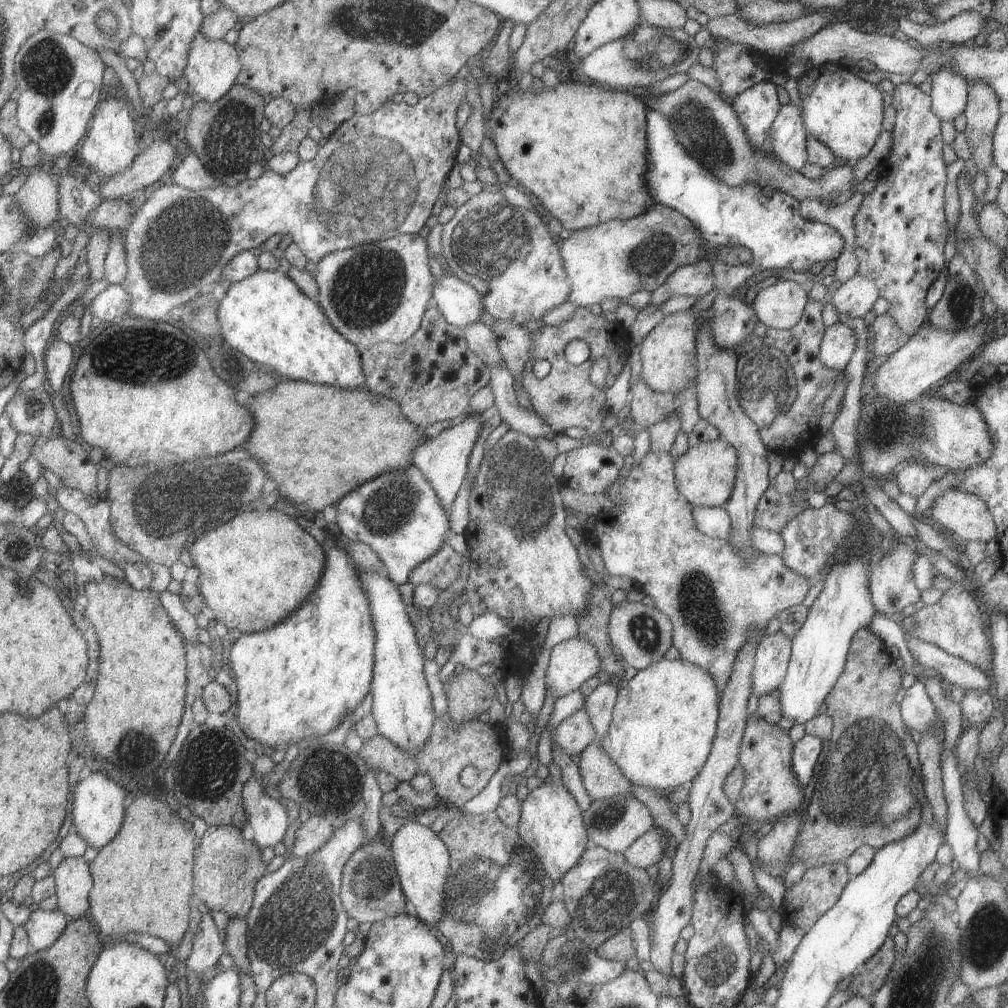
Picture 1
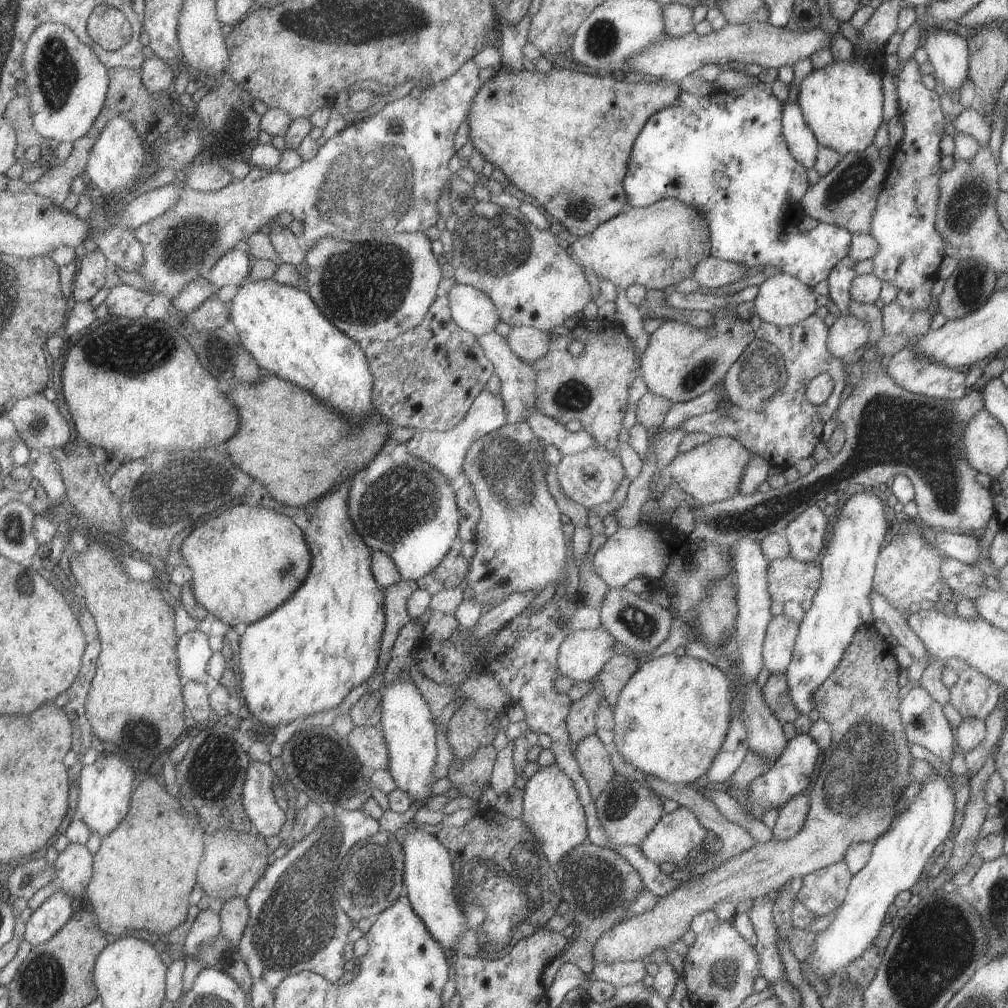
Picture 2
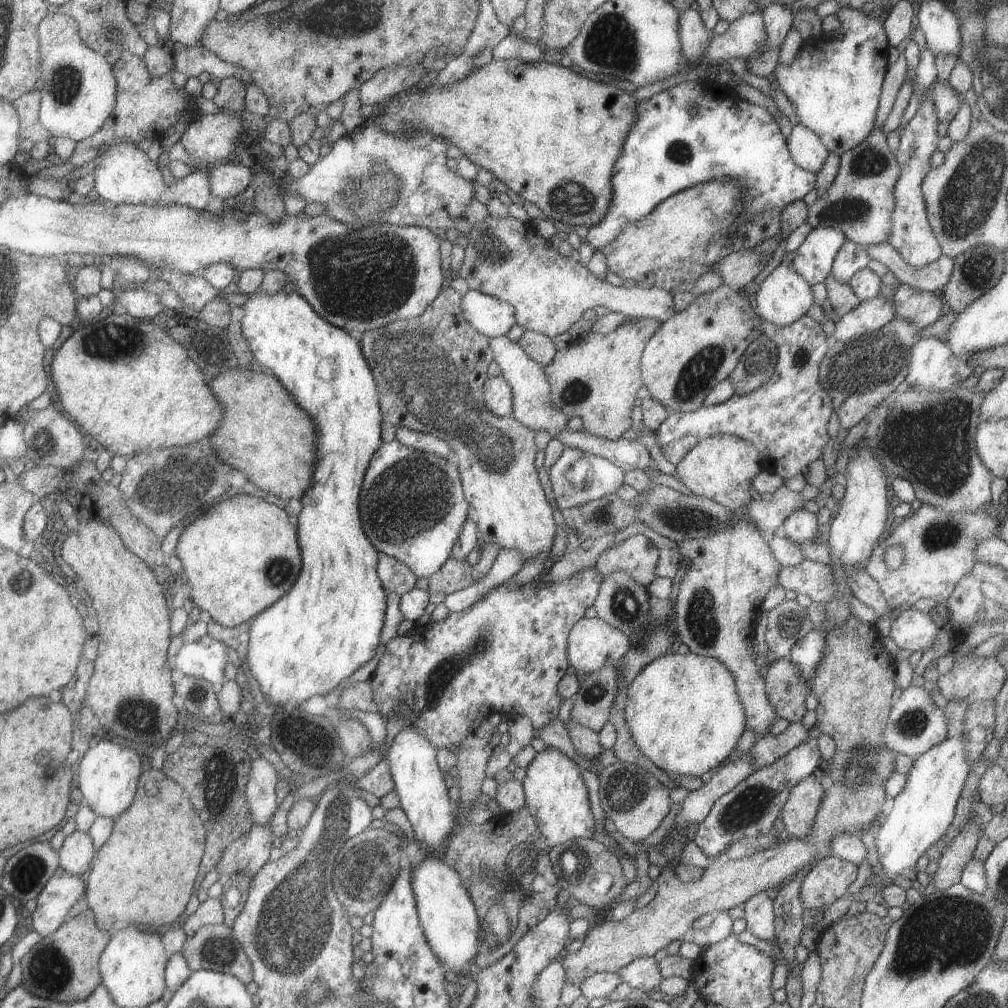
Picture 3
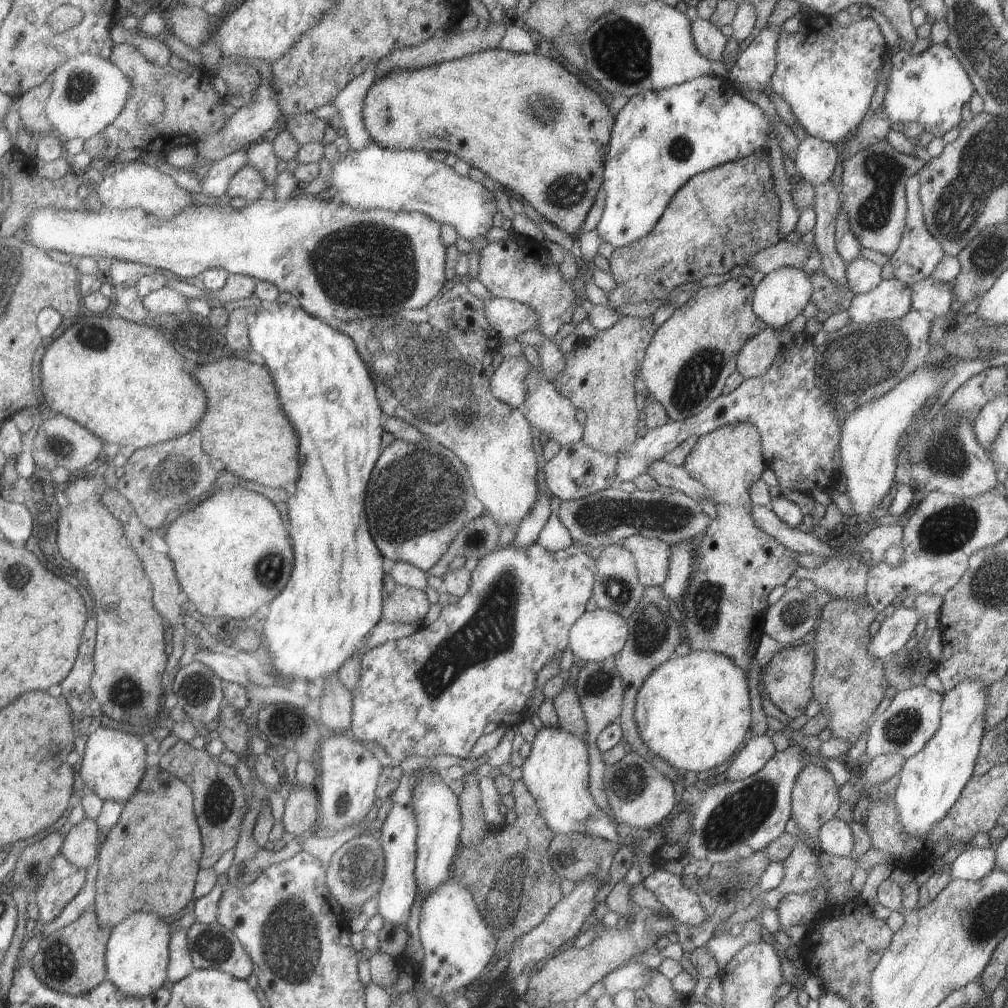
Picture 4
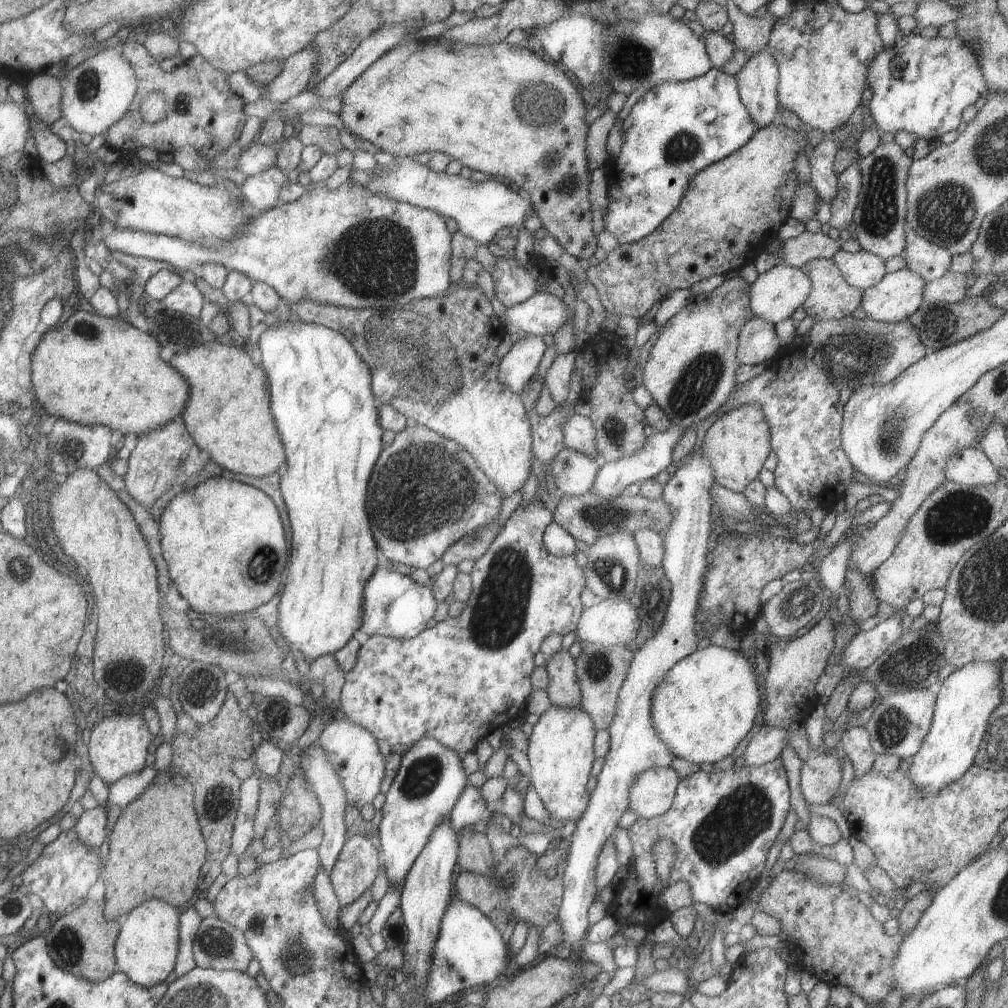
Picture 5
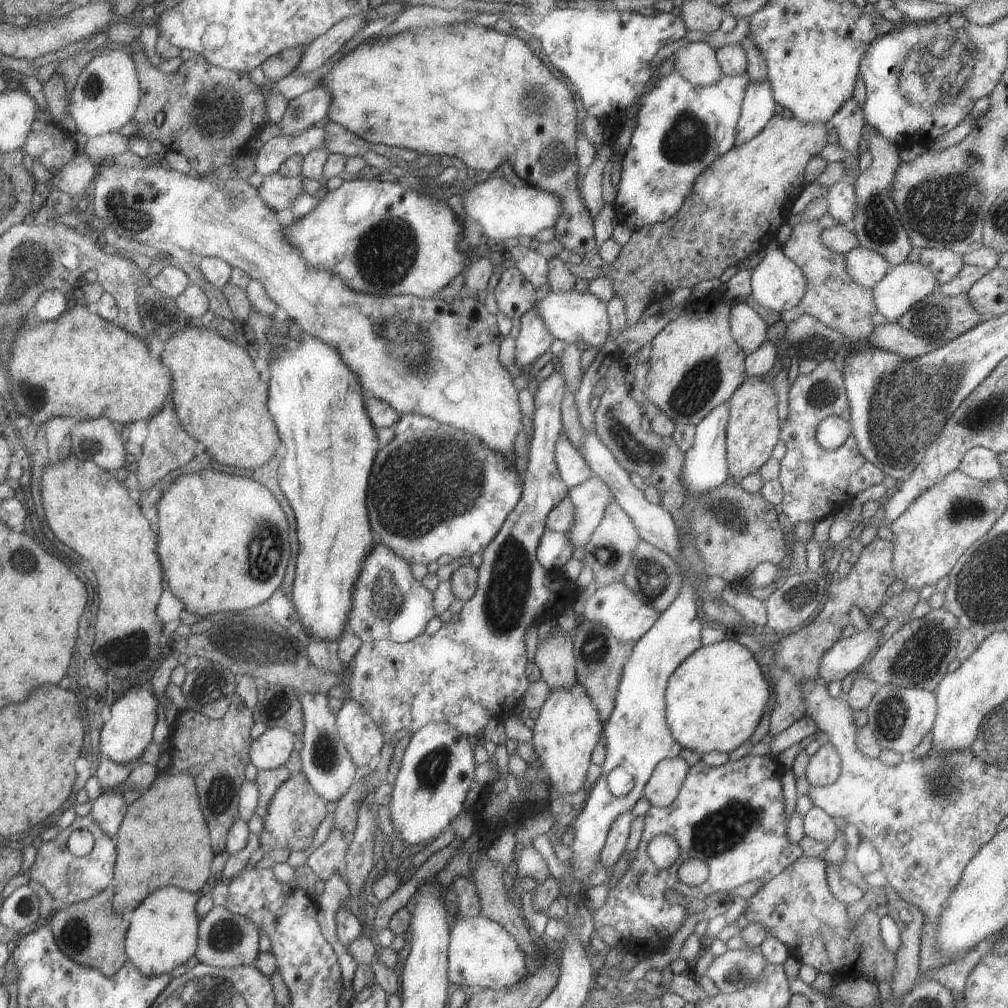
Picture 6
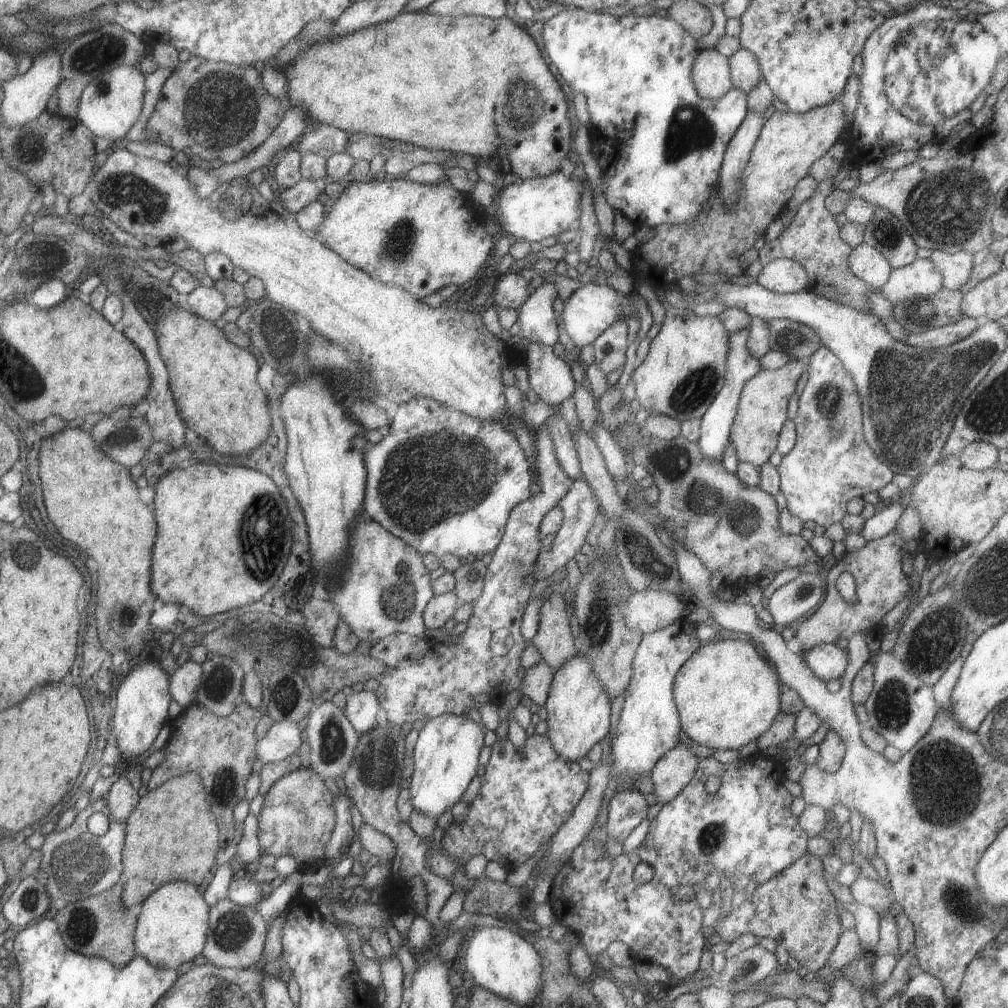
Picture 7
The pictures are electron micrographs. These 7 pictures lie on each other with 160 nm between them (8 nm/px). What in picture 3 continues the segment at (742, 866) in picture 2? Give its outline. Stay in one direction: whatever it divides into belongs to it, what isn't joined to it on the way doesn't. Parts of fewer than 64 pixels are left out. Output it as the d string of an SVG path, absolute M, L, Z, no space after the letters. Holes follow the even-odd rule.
M853 614L847 615L844 623L824 630L824 651L821 660L814 668L810 690L818 702L815 710L817 730L830 736L836 749L829 763L822 766L825 772L822 776L824 795L819 810L814 816L810 834L801 840L790 838L787 841L778 842L774 847L760 850L739 860L723 856L714 858L695 881L683 882L680 873L676 872L671 865L661 867L655 880L658 890L648 904L642 908L633 909L623 920L611 921L603 918L597 923L591 923L578 951L567 953L561 958L566 983L579 985L586 976L593 973L617 972L639 957L653 957L657 950L665 948L670 942L680 941L681 935L687 932L697 917L707 913L713 914L716 911L727 911L737 905L742 905L760 890L774 892L804 864L810 863L813 857L819 860L829 855L829 843L833 835L844 832L860 833L863 829L870 828L870 822L875 824L874 817L881 810L881 805L886 798L883 792L885 780L889 780L894 763L890 756L893 752L888 752L884 745L882 730L892 707L891 694L896 688L893 681L895 664L879 645L880 637L874 625L858 619Z

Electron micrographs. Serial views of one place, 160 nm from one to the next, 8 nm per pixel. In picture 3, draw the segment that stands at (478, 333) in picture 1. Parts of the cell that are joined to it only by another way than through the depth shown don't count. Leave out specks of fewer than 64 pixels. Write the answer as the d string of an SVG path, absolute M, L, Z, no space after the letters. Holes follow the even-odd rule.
M506 335L490 337L488 345L492 350L493 360L498 364L500 373L509 383L512 392L511 416L523 426L529 427L535 432L545 430L551 439L557 439L558 434L567 428L566 424L569 418L563 411L558 411L552 405L549 381L545 376L543 366L529 358L525 351Z

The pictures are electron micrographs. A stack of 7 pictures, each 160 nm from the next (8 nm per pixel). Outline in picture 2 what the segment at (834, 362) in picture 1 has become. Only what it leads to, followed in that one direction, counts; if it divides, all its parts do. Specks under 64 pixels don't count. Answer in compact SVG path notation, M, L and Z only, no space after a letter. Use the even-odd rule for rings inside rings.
M850 313L847 316L835 318L828 329L826 348L829 354L837 360L844 361L853 351L865 345L869 336L869 326L857 320Z

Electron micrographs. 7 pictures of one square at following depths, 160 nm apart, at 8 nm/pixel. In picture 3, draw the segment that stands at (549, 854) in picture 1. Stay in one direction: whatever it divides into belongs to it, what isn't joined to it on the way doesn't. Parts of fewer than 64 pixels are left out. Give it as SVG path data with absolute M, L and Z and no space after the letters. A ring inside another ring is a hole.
M546 747L545 750L535 753L525 769L522 787L528 813L536 820L538 831L550 848L568 840L593 838L596 828L589 809L585 783L578 764L564 752Z

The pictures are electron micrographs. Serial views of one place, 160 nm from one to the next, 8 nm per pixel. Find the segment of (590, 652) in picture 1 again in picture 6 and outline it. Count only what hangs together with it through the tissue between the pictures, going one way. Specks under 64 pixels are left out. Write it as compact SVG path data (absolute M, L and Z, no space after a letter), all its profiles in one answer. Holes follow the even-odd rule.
M621 578L613 580L608 585L597 586L595 592L584 601L583 611L578 618L602 624L609 633L620 641L635 642L653 626L658 616L659 613L653 608L650 601L639 598L634 592L627 589Z

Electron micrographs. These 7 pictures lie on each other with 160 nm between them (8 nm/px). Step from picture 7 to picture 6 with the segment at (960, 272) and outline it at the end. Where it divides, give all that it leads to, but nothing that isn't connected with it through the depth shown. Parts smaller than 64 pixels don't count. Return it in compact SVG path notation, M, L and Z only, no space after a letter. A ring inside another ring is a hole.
M921 249L918 261L926 266L938 283L949 282L964 265L962 255L949 249Z

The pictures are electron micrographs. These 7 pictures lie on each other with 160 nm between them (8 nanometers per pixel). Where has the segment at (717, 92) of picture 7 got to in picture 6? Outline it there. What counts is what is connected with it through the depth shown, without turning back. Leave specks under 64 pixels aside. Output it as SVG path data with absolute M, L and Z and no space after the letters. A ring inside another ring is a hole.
M703 41L687 43L681 50L673 53L675 54L673 71L677 71L693 86L714 85L722 77L715 51Z

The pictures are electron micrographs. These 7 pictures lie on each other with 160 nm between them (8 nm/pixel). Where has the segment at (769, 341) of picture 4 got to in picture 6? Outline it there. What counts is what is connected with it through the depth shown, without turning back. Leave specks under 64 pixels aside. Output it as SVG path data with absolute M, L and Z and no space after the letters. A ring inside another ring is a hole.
M737 303L730 308L729 326L733 340L746 355L766 339L768 326L746 303Z

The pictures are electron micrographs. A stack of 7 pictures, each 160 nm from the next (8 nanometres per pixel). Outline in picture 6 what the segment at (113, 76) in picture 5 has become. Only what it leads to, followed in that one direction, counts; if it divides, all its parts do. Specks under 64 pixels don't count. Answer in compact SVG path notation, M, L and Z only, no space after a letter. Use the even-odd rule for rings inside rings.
M111 50L95 56L82 70L76 85L71 90L70 114L75 117L78 131L89 138L117 133L121 126L131 121L139 106L138 72L127 50Z

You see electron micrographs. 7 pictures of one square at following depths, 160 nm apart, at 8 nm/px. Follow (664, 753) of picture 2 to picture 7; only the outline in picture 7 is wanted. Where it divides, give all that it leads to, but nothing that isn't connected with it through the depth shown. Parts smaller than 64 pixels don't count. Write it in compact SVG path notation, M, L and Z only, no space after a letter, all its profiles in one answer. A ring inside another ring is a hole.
M726 639L698 647L672 684L680 729L693 742L713 750L737 750L761 736L781 712L780 684L775 667L750 639Z

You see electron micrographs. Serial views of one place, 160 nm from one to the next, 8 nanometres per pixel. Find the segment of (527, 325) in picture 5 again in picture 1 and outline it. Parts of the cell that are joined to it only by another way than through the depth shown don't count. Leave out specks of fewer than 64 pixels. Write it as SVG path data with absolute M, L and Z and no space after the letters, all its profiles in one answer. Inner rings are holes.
M446 272L433 282L431 303L443 319L459 329L478 322L484 309L475 288Z

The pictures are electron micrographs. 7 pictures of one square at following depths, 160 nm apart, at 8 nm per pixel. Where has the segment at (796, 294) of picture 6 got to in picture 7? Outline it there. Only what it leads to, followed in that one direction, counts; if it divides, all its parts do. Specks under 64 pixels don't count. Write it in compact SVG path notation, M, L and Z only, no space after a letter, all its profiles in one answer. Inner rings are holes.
M775 259L762 265L756 282L771 292L794 293L807 288L808 278L796 260Z

